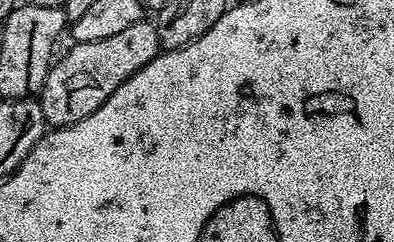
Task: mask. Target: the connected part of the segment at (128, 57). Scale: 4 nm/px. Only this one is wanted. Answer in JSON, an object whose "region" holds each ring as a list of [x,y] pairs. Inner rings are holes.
{"region":[[[149,20],[131,24],[131,28],[118,32],[115,36],[107,36],[107,40],[79,42],[70,45],[70,47],[70,50],[62,58],[60,55],[49,67],[49,75],[39,95],[45,121],[53,128],[70,126],[83,120],[83,116],[91,116],[91,112],[98,110],[107,100],[107,96],[111,96],[111,92],[115,92],[115,88],[119,88],[119,84],[123,84],[135,72],[139,72],[147,64],[151,64],[151,60],[155,60],[163,50],[157,35],[157,27]]]}

